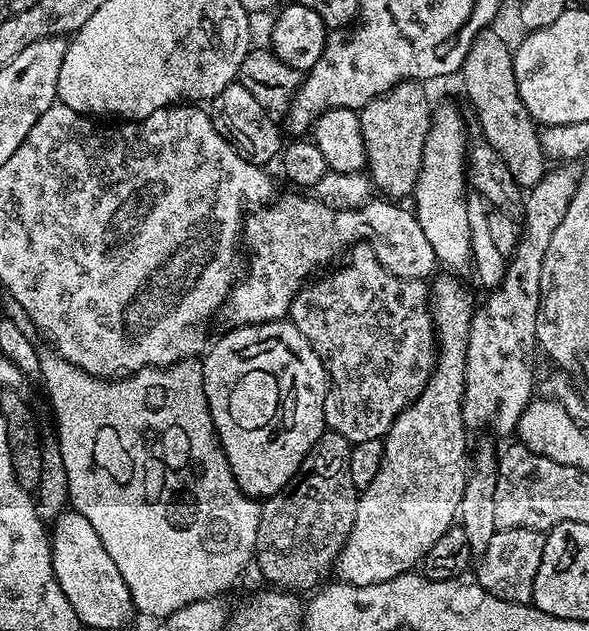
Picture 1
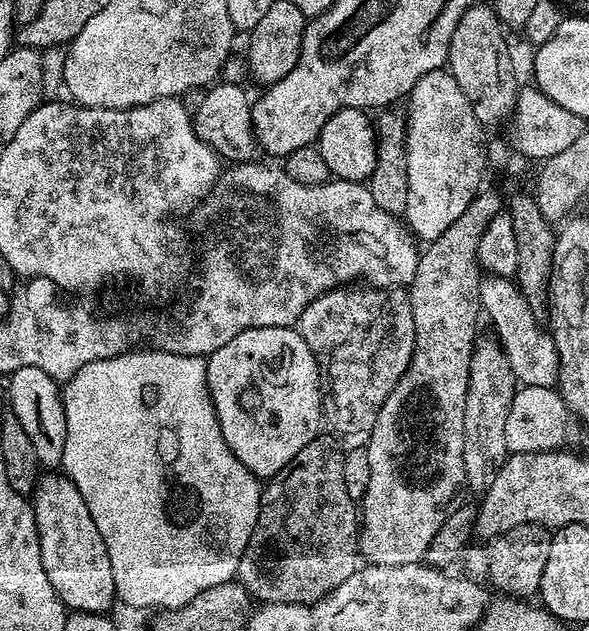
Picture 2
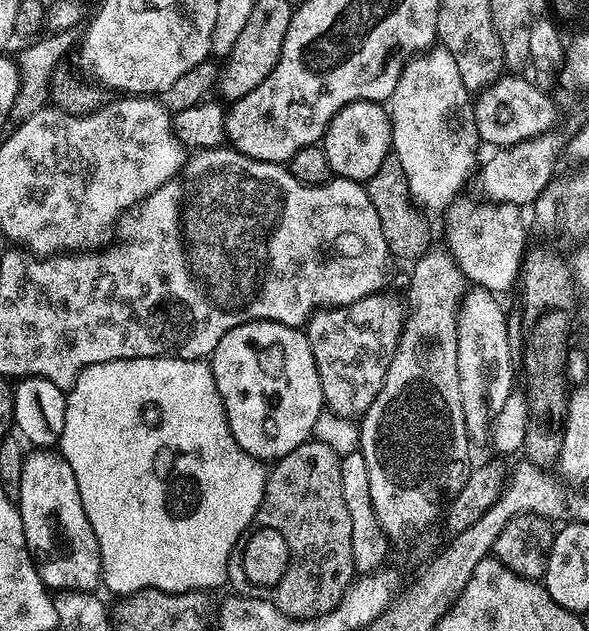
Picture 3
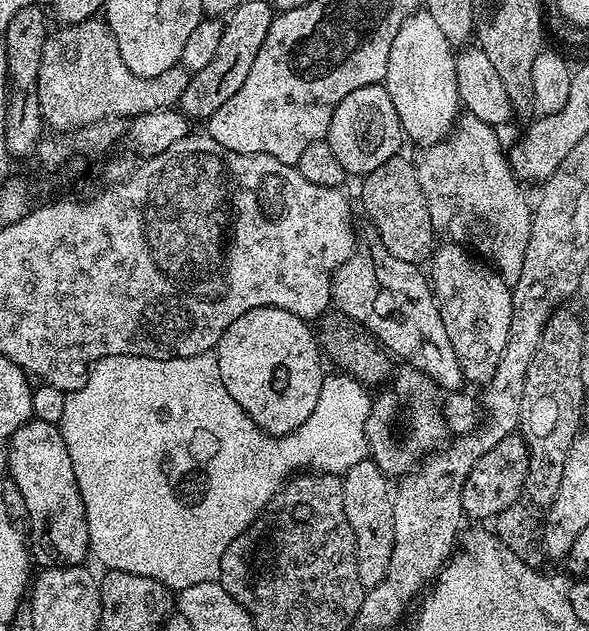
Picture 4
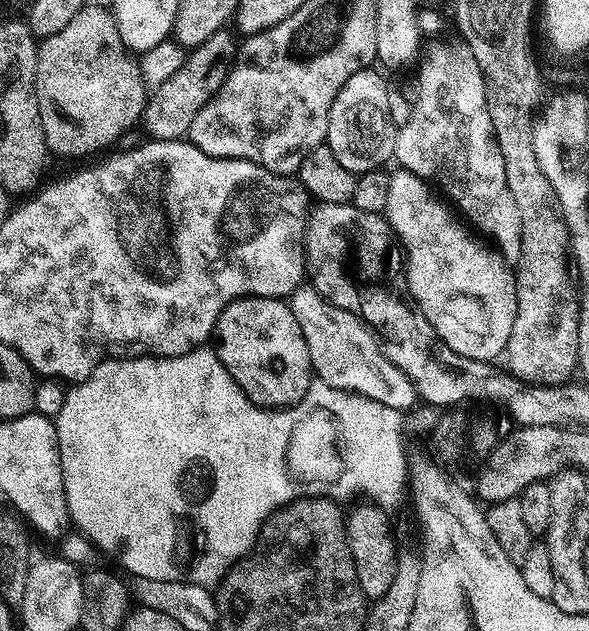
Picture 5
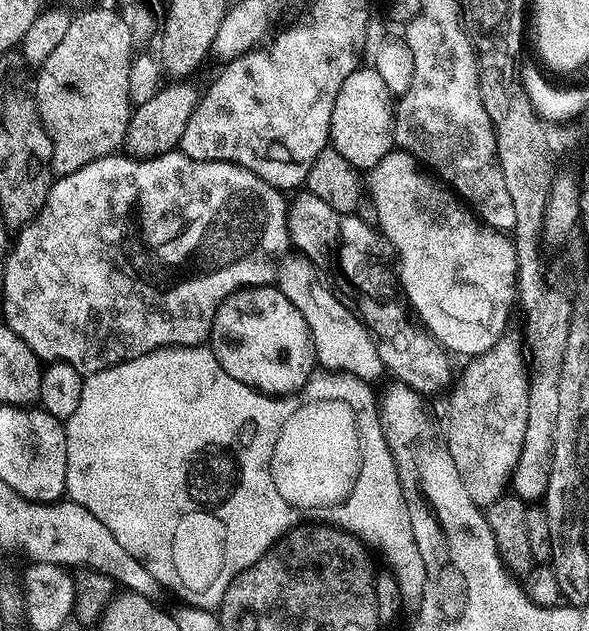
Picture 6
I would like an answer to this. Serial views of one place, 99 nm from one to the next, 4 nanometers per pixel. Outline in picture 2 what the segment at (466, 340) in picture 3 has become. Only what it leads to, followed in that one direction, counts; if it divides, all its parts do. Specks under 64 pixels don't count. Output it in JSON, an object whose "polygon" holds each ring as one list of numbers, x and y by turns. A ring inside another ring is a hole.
{"polygon":[[495,343,492,344,485,348,476,346,472,349,468,366,466,414,462,418,464,479,467,487,472,487,477,494,488,491,510,455,506,446,506,416,510,411,512,396,518,389,517,380,512,376,503,349]]}

